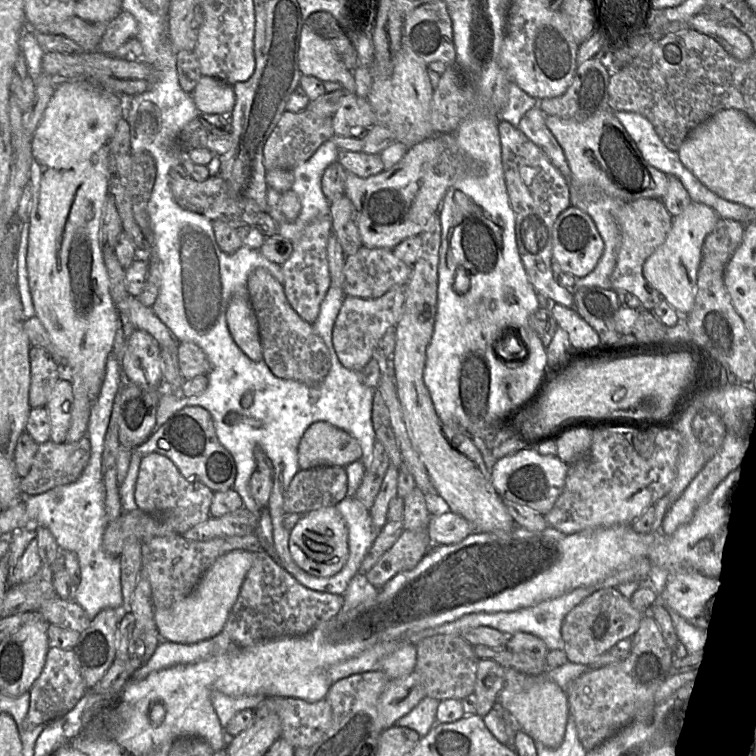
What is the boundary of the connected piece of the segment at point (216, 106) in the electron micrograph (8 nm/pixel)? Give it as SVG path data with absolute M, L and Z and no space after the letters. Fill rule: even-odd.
M201 75L192 97L198 111L207 114L230 113L235 104L232 85L211 76Z

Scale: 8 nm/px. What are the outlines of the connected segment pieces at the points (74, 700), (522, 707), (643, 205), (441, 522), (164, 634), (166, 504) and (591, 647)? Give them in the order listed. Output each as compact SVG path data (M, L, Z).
M50 646L43 670L29 690L30 704L25 723L46 725L63 717L75 707L87 689L79 671L74 649Z
M545 675L539 676L538 681L527 689L511 691L504 686L497 697L497 705L509 711L518 722L519 730L523 730L535 742L555 749L558 748L565 736L569 717L568 699L563 689Z
M649 198L623 203L616 211L616 221L620 230L620 244L611 275L612 289L632 293L640 301L642 309L652 311L662 296L644 279L642 268L645 260L665 241L671 229L672 216L661 199Z
M451 511L431 515L428 524L428 535L433 545L458 543L474 532L466 519Z
M234 550L217 558L206 570L195 589L167 609L155 609L155 622L162 640L194 644L219 634L233 607L244 578L252 564L253 552Z
M152 452L142 457L134 490L135 503L139 509L157 516L175 533L182 535L208 519L213 495L200 481L183 477L166 456Z
M617 588L597 590L575 606L562 622L561 634L568 661L581 665L590 664L618 641L632 637L645 613L649 612L635 609Z

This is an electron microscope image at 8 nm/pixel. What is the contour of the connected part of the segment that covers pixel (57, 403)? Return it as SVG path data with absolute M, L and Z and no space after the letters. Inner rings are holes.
M61 378L54 386L46 403L51 425L51 439L64 443L70 428L74 404L73 385L69 378Z

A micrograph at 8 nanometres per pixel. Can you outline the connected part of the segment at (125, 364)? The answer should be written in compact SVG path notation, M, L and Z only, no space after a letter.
M135 329L122 360L122 372L146 390L160 388L164 382L161 347L149 333Z

